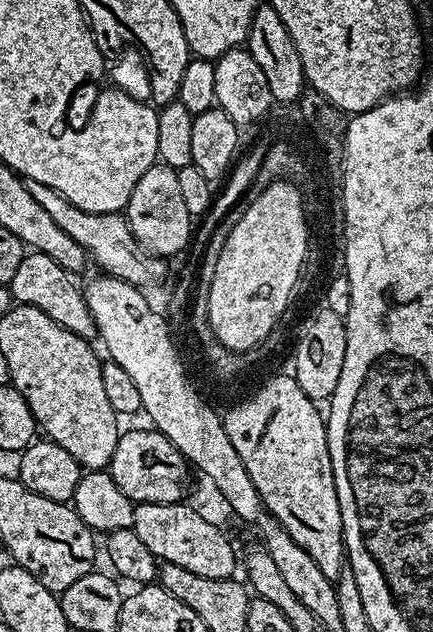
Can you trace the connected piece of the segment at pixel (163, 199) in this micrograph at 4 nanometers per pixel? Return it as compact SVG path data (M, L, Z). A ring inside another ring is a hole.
M162 162L149 166L149 170L141 174L137 186L133 186L133 194L129 194L125 219L135 241L152 256L172 258L177 255L191 240L193 218L185 207L176 169Z

